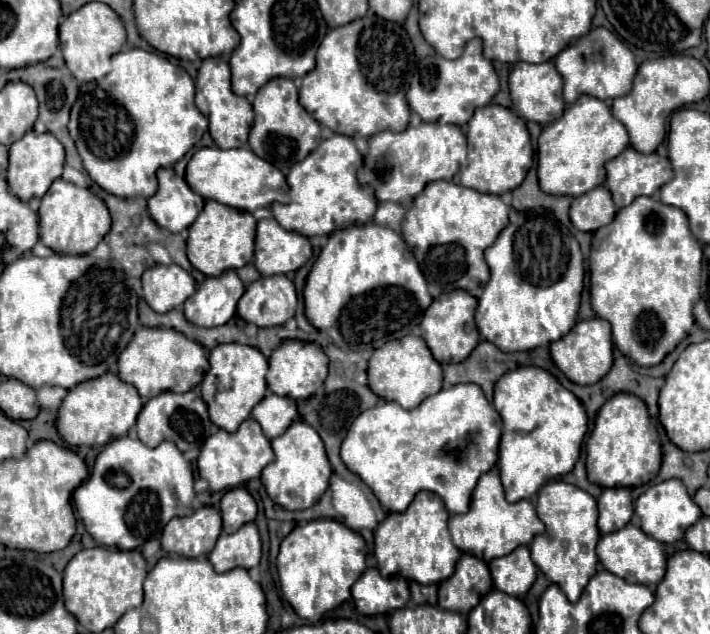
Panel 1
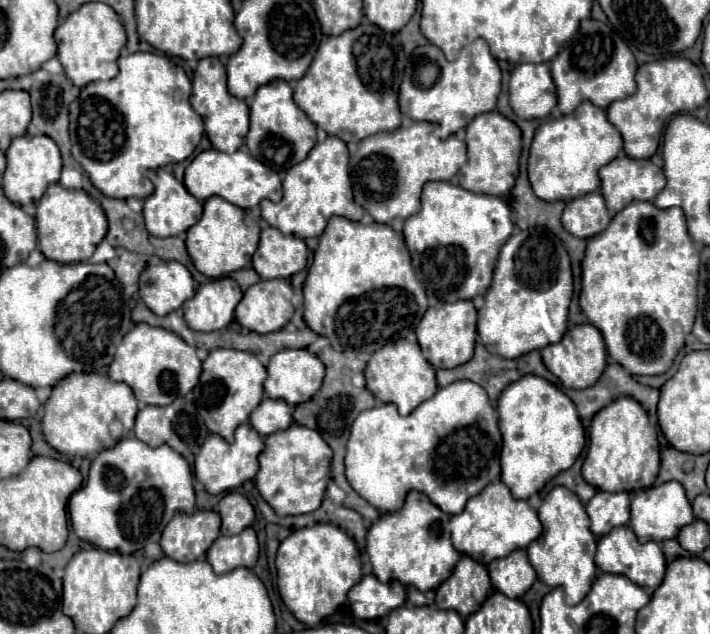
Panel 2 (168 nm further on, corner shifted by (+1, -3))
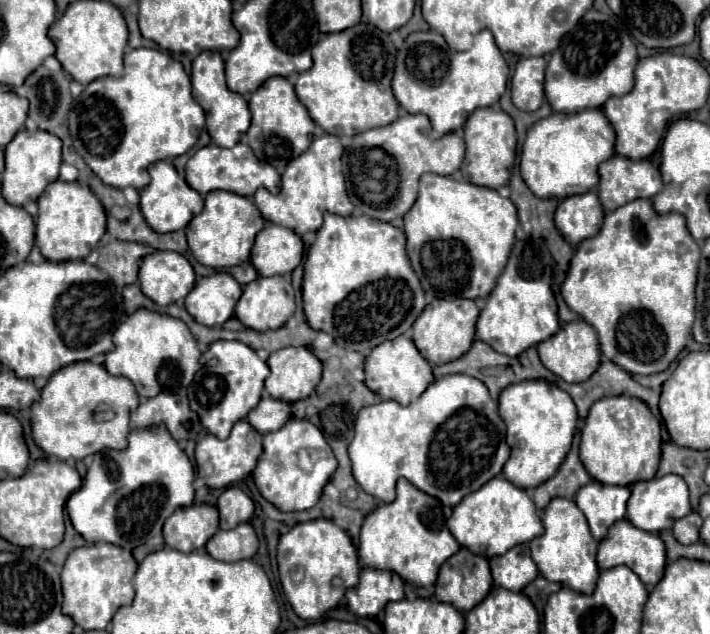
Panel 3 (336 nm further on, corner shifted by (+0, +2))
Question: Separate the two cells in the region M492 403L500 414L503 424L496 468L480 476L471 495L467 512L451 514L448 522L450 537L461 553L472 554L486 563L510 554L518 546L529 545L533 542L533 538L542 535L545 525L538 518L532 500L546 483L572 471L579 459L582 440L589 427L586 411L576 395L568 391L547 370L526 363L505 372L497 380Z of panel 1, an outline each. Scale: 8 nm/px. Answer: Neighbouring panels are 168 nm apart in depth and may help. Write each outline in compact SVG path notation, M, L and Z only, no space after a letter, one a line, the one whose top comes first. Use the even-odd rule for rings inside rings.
M526 363L497 380L492 403L503 424L496 469L506 501L534 500L546 483L568 474L578 461L589 427L583 404L547 370Z
M496 468L480 476L471 495L470 507L462 514L451 514L448 530L454 545L461 553L472 554L486 563L494 558L510 554L518 546L526 546L533 538L542 535L545 525L538 518L532 500L520 500L515 503L506 501L505 490Z

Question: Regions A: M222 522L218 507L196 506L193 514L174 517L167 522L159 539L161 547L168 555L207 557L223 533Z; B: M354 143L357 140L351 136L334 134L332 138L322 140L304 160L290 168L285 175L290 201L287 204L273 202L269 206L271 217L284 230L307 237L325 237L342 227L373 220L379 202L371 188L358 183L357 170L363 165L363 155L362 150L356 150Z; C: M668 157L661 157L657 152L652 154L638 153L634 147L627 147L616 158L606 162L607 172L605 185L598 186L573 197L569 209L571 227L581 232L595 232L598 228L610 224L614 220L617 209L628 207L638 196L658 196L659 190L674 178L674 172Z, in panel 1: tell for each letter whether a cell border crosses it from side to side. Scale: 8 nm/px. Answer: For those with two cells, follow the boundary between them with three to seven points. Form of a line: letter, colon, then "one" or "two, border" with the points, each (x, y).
A: one
B: one
C: two, border (605, 184), (611, 197), (616, 209)

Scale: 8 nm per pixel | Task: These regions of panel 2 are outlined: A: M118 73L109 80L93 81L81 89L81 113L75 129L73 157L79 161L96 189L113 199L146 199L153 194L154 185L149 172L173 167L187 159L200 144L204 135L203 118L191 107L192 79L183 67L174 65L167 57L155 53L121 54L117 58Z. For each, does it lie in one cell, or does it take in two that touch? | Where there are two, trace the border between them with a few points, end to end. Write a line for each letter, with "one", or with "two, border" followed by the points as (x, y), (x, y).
A: one

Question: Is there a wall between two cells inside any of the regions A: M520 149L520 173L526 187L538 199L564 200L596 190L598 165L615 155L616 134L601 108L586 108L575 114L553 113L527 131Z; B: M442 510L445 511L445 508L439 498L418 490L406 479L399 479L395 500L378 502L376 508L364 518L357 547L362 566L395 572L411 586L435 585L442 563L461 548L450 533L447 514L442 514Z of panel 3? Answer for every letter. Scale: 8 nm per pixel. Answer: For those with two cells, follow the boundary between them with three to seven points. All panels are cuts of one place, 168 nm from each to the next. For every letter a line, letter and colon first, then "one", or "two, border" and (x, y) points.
A: one
B: one

